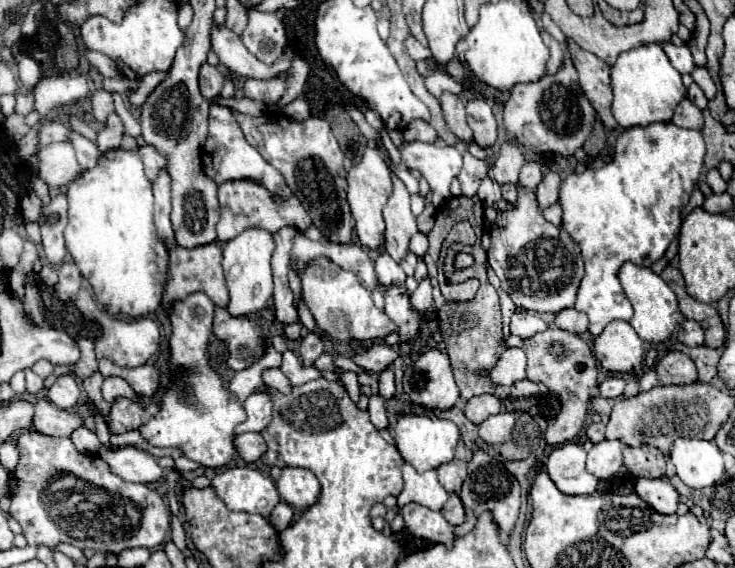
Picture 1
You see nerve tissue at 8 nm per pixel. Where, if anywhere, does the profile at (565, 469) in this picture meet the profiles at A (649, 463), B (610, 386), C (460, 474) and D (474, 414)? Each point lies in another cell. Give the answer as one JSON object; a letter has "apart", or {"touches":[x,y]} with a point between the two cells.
{"A":"apart","B":"apart","C":"apart","D":"apart"}

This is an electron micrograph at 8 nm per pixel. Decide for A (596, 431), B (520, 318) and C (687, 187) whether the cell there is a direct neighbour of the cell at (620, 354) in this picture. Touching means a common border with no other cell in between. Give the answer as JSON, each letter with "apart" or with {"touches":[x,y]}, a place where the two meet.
{"A":"apart","B":"apart","C":{"touches":[609,323]}}

